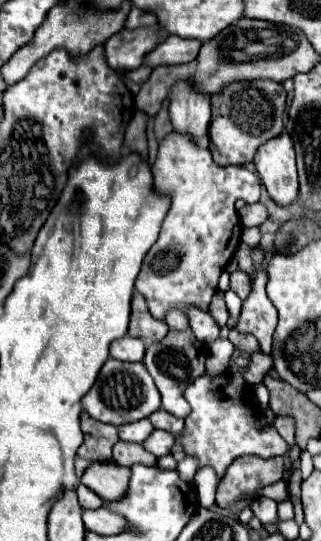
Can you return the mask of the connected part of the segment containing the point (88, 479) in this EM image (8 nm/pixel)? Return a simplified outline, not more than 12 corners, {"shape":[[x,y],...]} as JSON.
{"shape":[[92,462],[82,484],[102,500],[124,496],[130,468]]}

